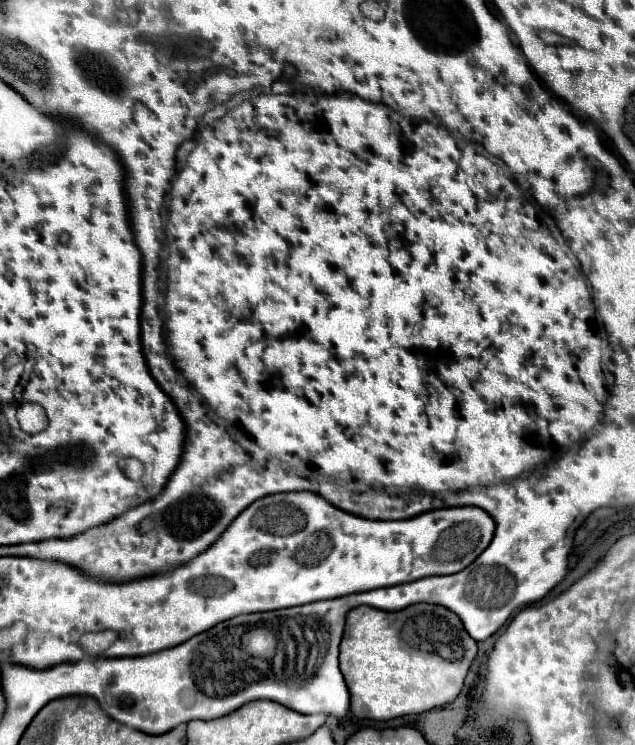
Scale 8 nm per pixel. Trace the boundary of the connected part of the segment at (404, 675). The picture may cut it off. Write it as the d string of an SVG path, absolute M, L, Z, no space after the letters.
M367 605L347 613L339 647L339 667L351 693L351 713L359 719L389 721L451 703L459 695L469 665L475 659L475 649L473 657L467 655L461 661L447 661L409 647L399 639L401 617L399 613L387 613Z

